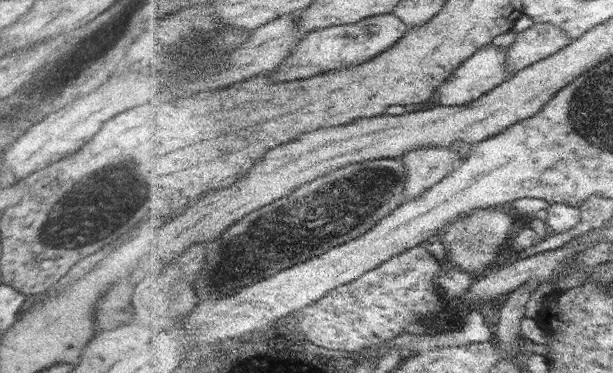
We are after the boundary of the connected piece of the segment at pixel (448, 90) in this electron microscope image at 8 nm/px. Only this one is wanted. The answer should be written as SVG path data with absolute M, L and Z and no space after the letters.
M494 44L479 49L462 67L455 71L448 83L439 88L441 104L444 106L464 106L472 104L495 87L511 81L513 71L509 66L509 48Z

